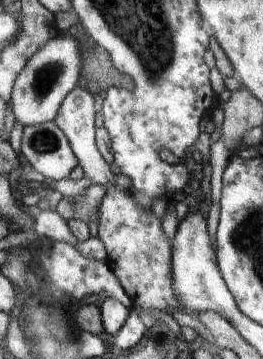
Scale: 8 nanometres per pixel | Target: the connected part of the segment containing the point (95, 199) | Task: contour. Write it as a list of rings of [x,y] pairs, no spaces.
[[[93,184],[85,197],[79,199],[60,199],[56,205],[56,212],[66,221],[72,223],[83,220],[88,223],[89,216],[98,214],[98,208],[106,195],[107,187],[104,184]]]

